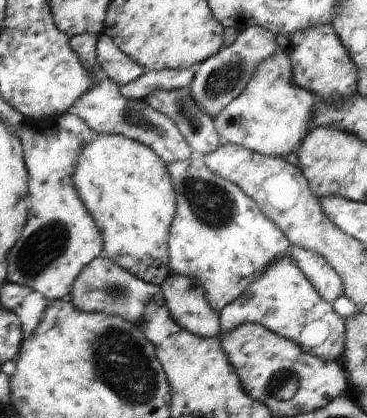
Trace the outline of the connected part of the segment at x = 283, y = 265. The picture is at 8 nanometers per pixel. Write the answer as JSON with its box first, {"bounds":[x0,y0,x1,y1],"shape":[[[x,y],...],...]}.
{"bounds":[218,254,344,361],"shape":[[[287,254],[270,263],[267,268],[256,275],[245,291],[235,300],[226,304],[218,312],[218,321],[221,334],[240,324],[260,324],[263,328],[273,332],[274,335],[290,340],[303,352],[325,360],[340,361],[344,351],[344,320],[332,309],[331,303],[319,296],[313,285],[309,284],[305,275]]]}

